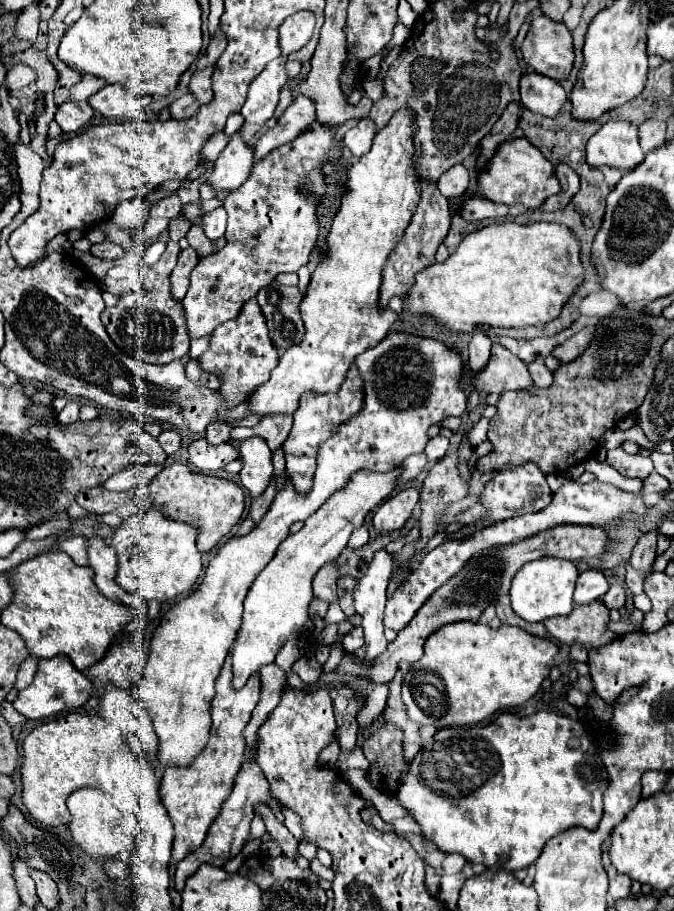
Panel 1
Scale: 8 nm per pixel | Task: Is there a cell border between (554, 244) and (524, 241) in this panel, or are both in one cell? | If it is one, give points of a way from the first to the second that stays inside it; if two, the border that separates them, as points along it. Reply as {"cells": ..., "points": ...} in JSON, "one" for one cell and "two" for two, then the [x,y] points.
{"cells":"one","points":[[540,239]]}

